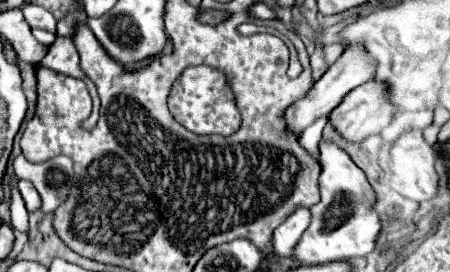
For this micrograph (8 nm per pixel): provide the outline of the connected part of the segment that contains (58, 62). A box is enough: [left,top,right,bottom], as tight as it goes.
[38,37,100,127]

